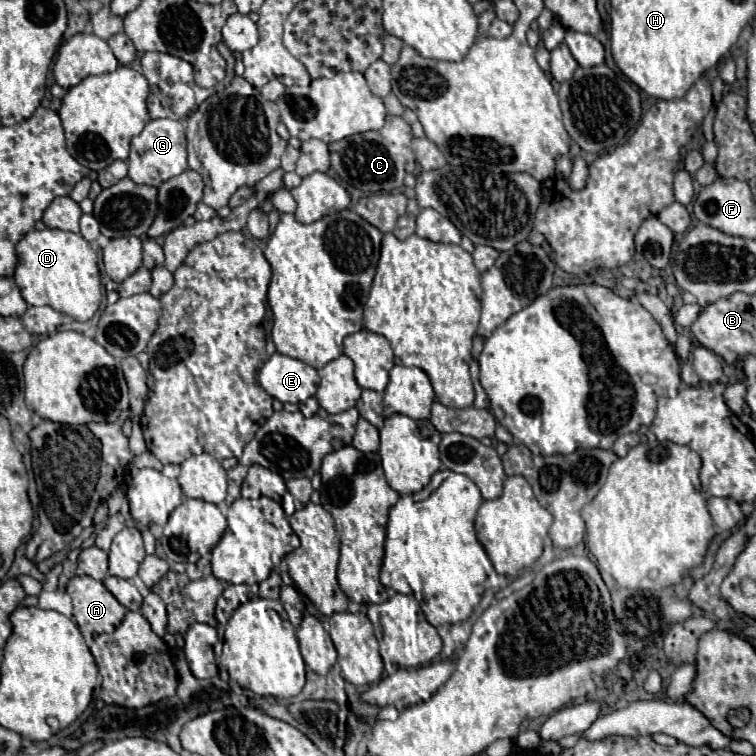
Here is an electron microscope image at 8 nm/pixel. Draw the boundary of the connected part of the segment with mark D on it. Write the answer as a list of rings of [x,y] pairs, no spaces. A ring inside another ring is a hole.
[[[32,230],[16,246],[18,266],[14,280],[22,298],[30,306],[52,306],[78,322],[90,320],[100,306],[100,272],[98,256],[92,246],[74,232],[64,230]]]

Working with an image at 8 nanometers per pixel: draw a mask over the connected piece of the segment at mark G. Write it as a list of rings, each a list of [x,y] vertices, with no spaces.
[[[150,120],[144,130],[136,138],[132,138],[128,156],[128,178],[132,182],[160,186],[164,180],[182,174],[186,168],[186,134],[180,120]]]

